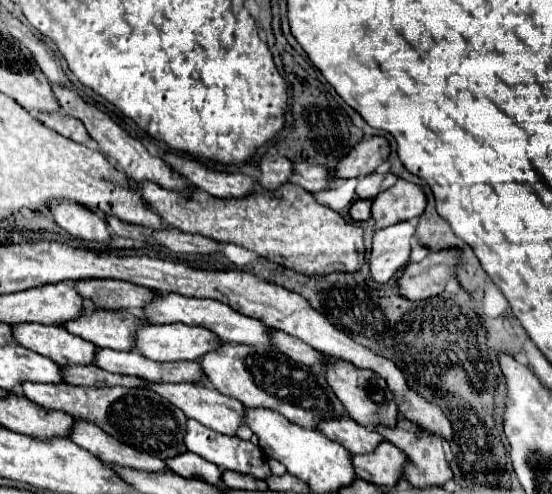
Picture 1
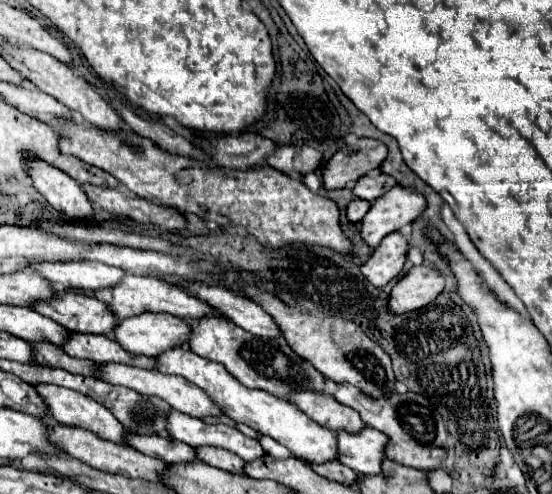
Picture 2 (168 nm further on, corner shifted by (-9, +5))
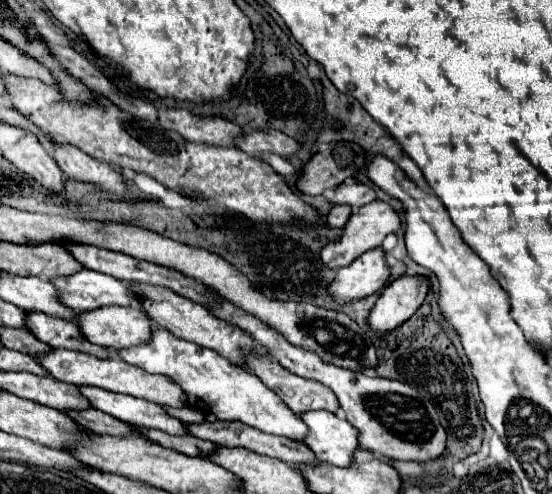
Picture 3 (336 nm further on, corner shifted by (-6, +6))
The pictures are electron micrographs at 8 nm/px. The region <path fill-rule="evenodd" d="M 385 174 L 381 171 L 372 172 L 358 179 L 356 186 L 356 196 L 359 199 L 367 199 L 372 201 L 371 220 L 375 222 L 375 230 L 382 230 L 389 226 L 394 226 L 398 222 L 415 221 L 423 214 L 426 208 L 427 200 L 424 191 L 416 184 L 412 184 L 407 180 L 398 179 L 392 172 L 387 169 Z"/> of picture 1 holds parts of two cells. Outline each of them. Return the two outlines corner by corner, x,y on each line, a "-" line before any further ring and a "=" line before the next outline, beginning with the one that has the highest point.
387,169
384,170
385,174
380,174
381,171
372,172
362,176
361,179
358,179
358,184
356,186
356,196
359,199
367,199
373,201
379,193
392,188
392,186
397,183
397,176
=
398,179
392,188
379,193
372,201
371,220
375,222
374,229
378,231
389,226
394,226
398,222
415,221
425,211
426,204
426,196
421,187
407,180

